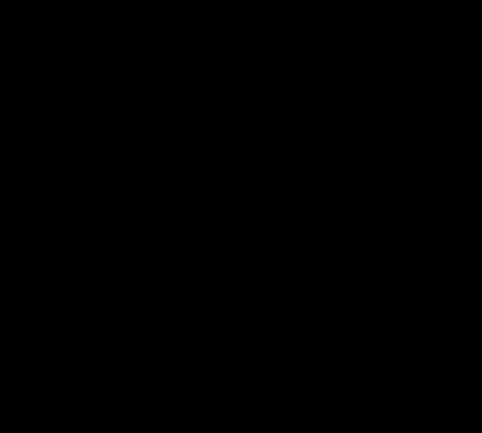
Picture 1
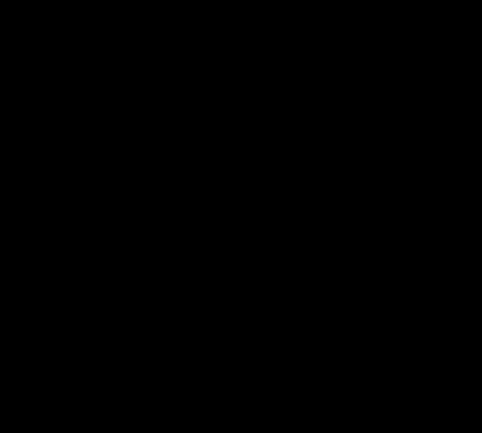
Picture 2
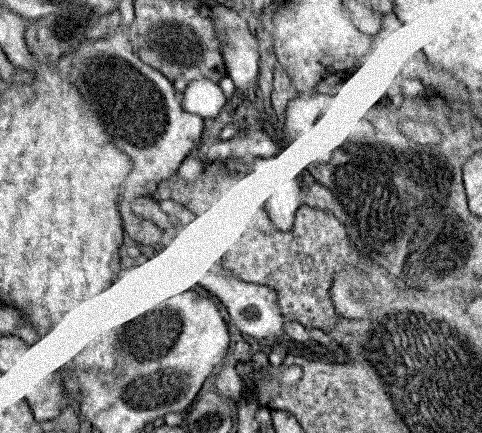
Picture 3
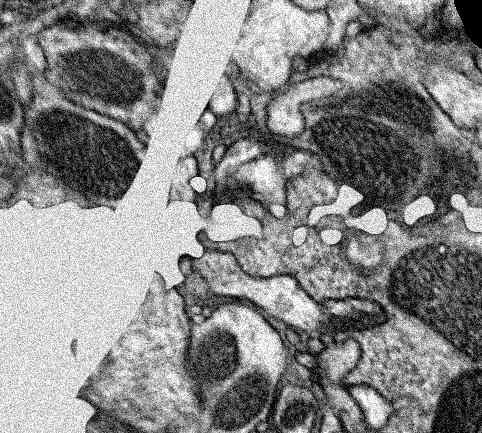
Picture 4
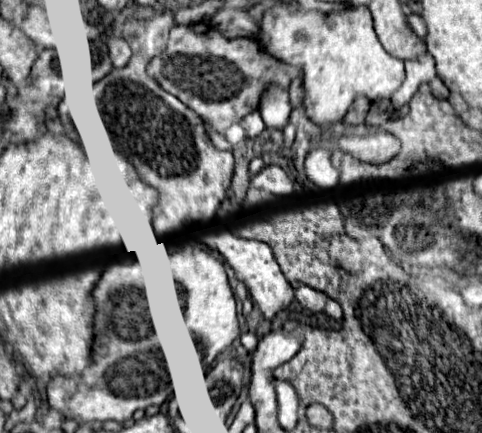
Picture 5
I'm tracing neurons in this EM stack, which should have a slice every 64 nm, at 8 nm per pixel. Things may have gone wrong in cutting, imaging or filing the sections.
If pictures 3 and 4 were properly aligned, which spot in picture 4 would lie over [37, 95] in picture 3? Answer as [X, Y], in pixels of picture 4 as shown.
[18, 184]

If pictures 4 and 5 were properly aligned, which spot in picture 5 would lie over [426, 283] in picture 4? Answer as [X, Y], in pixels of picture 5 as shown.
[396, 321]

